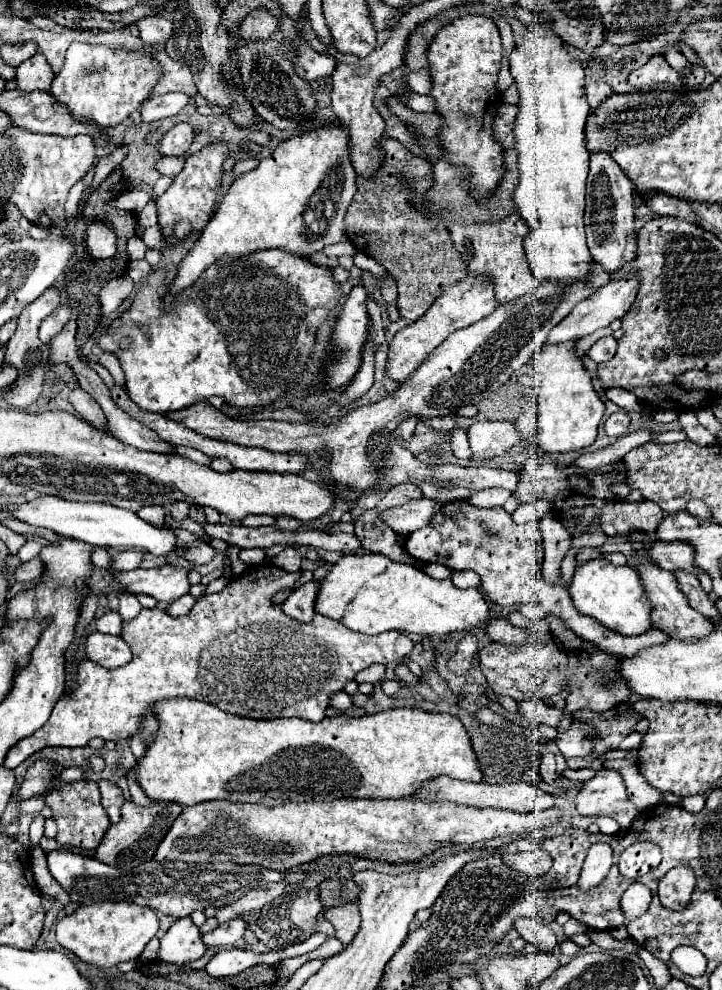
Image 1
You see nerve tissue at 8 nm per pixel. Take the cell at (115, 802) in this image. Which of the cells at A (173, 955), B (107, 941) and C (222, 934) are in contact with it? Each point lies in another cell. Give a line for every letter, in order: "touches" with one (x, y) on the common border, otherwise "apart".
A: apart
B: apart
C: apart

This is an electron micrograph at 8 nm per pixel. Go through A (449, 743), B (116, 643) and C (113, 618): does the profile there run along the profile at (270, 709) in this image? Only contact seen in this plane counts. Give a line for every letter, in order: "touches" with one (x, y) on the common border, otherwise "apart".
A: touches (237, 714)
B: touches (116, 666)
C: touches (120, 628)

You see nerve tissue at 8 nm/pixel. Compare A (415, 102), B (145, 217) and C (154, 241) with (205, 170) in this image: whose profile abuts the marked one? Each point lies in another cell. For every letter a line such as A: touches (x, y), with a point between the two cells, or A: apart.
A: apart
B: touches (157, 212)
C: touches (163, 237)

